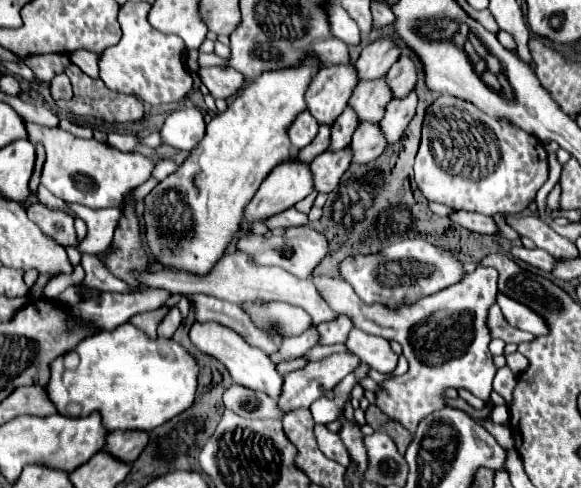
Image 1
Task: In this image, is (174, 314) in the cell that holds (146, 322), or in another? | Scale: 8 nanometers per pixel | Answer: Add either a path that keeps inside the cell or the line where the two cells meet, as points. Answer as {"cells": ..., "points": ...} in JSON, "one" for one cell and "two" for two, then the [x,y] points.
{"cells":"two","points":[[157,338],[157,328],[159,322],[165,317],[165,314],[169,311],[169,308]]}

